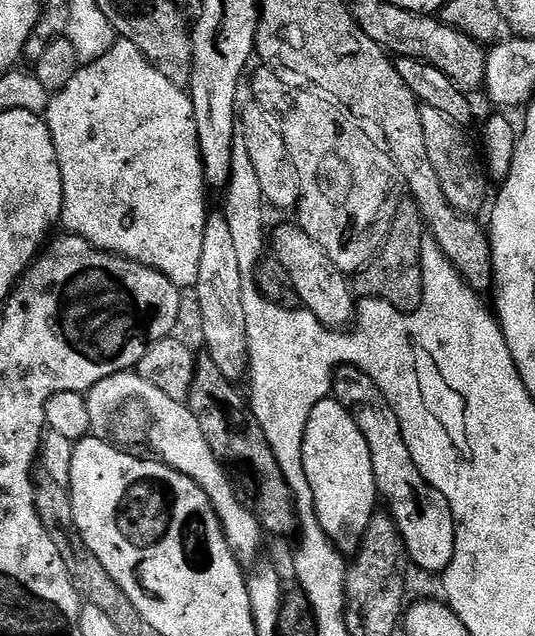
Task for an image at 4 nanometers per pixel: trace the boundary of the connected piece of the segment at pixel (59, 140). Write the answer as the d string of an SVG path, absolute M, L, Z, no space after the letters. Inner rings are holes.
M118 40L107 54L75 70L72 80L68 80L66 87L49 99L49 105L44 111L44 121L50 130L52 144L56 148L56 156L62 173L61 225L63 227L66 225L65 229L69 233L84 239L98 250L104 250L107 254L118 254L121 258L130 258L133 262L139 262L160 272L174 286L197 287L200 276L200 251L204 248L204 228L208 217L208 209L206 210L208 187L202 167L202 153L189 93L183 87L172 84L168 76L160 76L160 72L156 72L156 68L144 57L140 48L136 48L136 44Z

